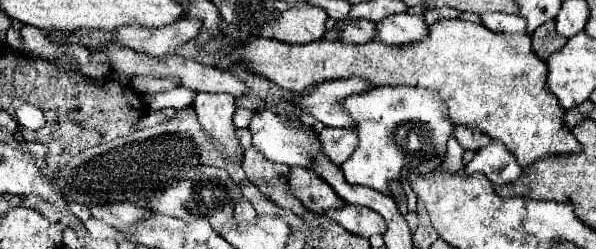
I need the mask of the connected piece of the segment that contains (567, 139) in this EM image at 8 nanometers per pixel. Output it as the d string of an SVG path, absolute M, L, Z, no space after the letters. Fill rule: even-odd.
M440 20L430 26L430 36L424 42L410 46L386 46L378 40L356 46L342 40L292 46L266 38L250 38L242 46L224 38L212 38L202 46L208 54L230 54L236 48L242 50L236 60L238 66L294 94L308 92L328 80L350 76L376 82L376 86L402 84L436 90L446 102L448 118L454 124L476 128L502 142L518 158L520 166L528 166L544 156L580 150L578 140L572 138L562 122L564 110L558 106L556 96L546 90L548 70L532 52L528 34L494 34L474 22Z

